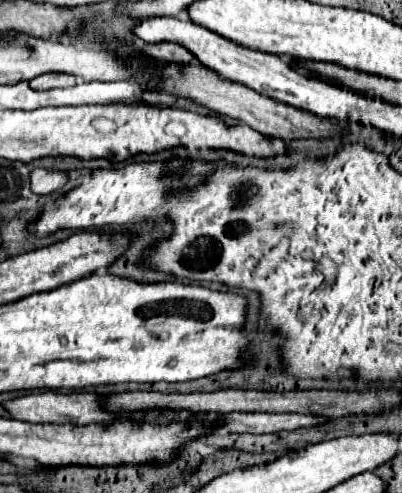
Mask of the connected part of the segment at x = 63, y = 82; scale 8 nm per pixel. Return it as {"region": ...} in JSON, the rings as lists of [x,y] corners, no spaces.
{"region":[[[44,73],[36,79],[32,79],[28,85],[36,91],[48,91],[48,89],[58,89],[58,87],[64,89],[64,87],[76,85],[76,77],[66,75],[66,73]]]}

